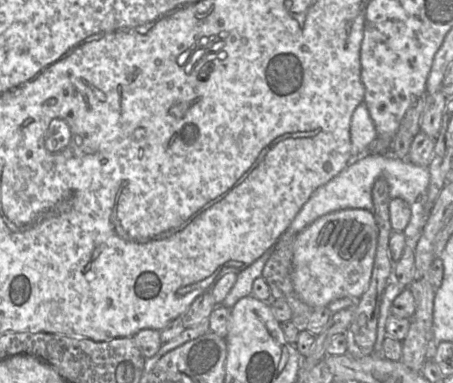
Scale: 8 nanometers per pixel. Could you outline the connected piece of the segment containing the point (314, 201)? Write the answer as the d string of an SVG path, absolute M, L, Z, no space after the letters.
M364 152L361 156L355 156L355 159L336 176L316 188L301 206L285 232L298 234L321 216L339 210L364 209L373 212L372 187L378 178L384 178L388 182L390 199L402 198L409 204L411 218L403 233L408 241L418 241L431 210L428 202L430 184L428 167L415 165L407 159L391 154L372 152Z

